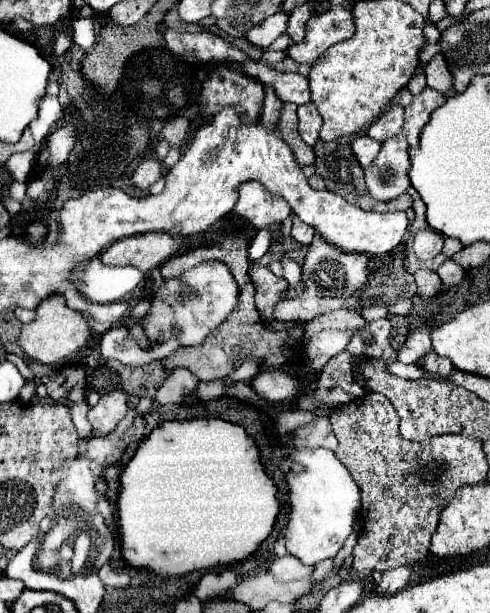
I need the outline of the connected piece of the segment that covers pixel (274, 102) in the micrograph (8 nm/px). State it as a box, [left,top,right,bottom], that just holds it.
[261,85,281,129]

